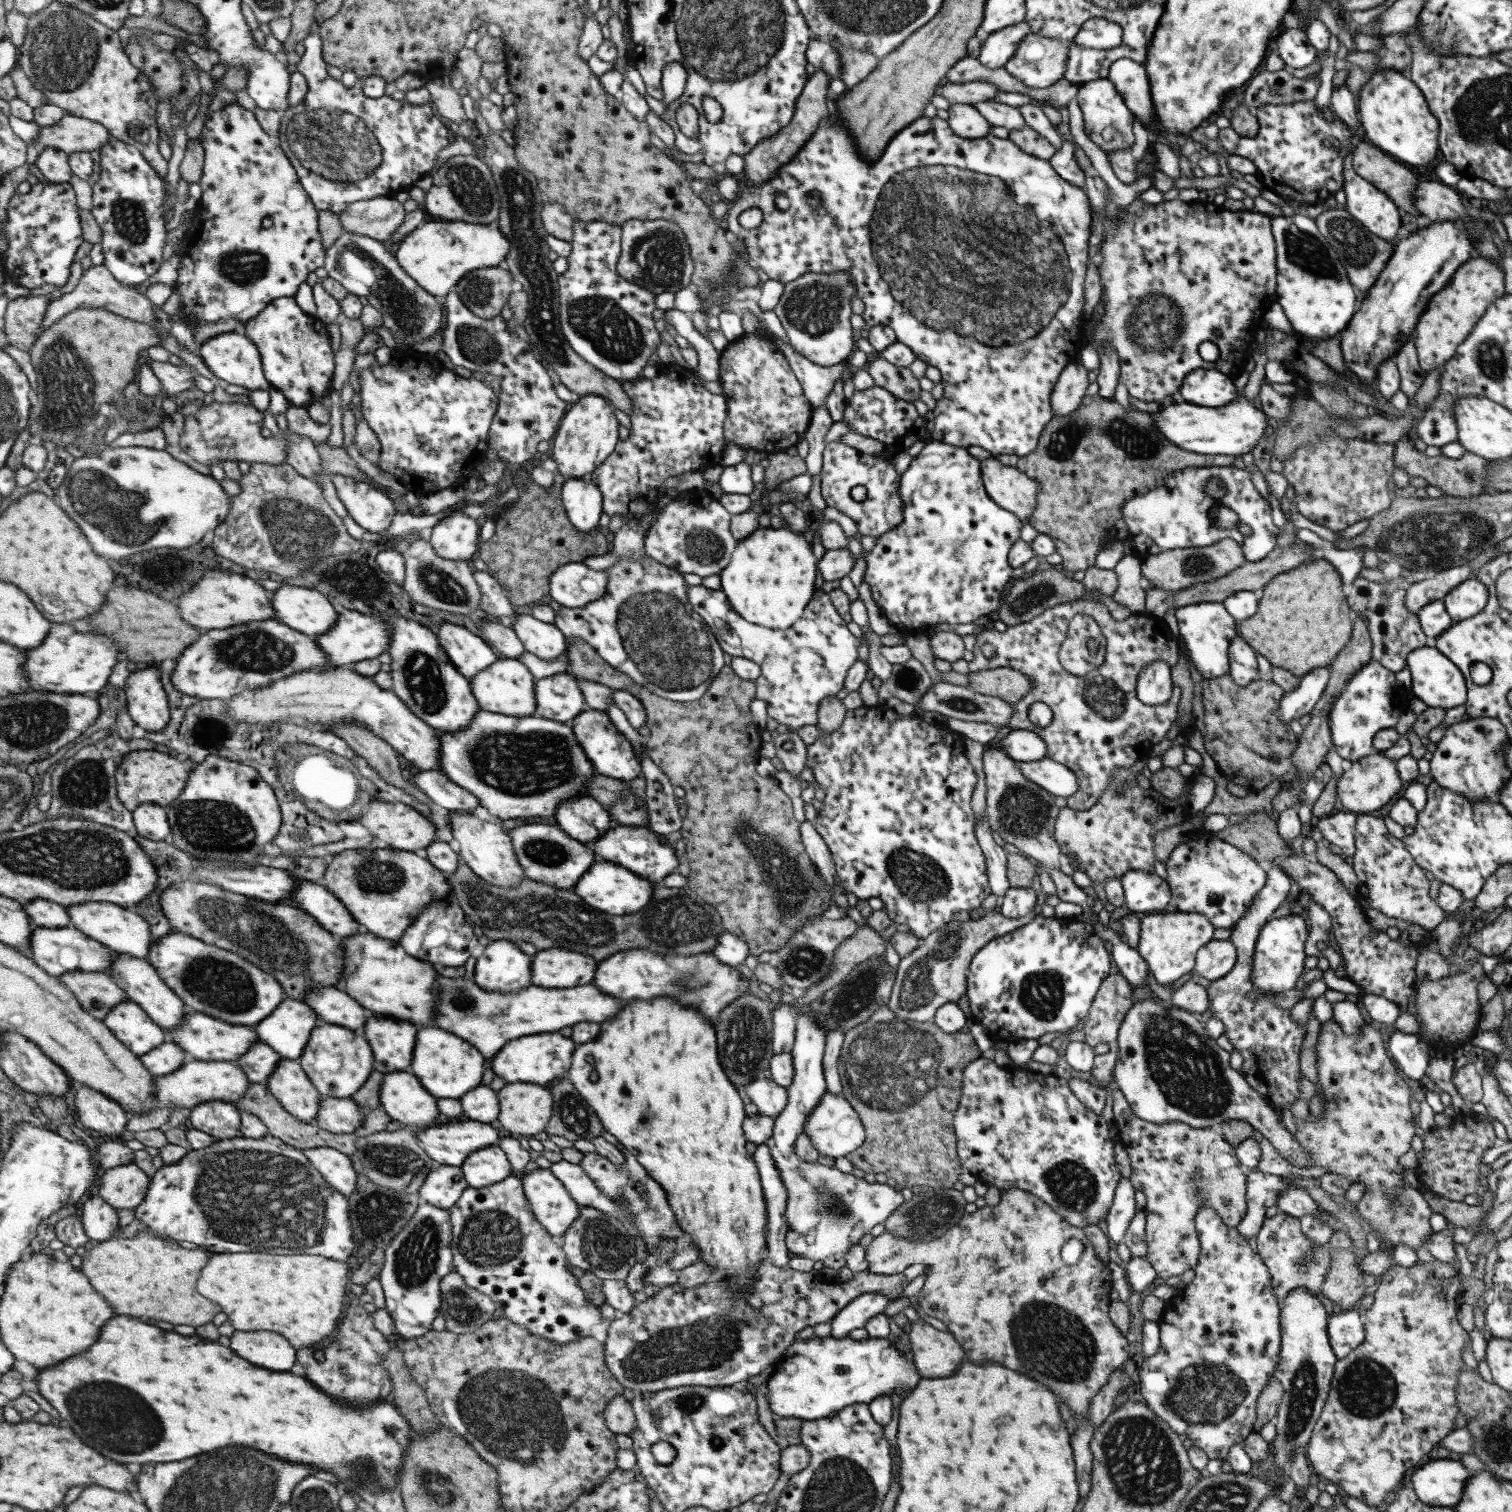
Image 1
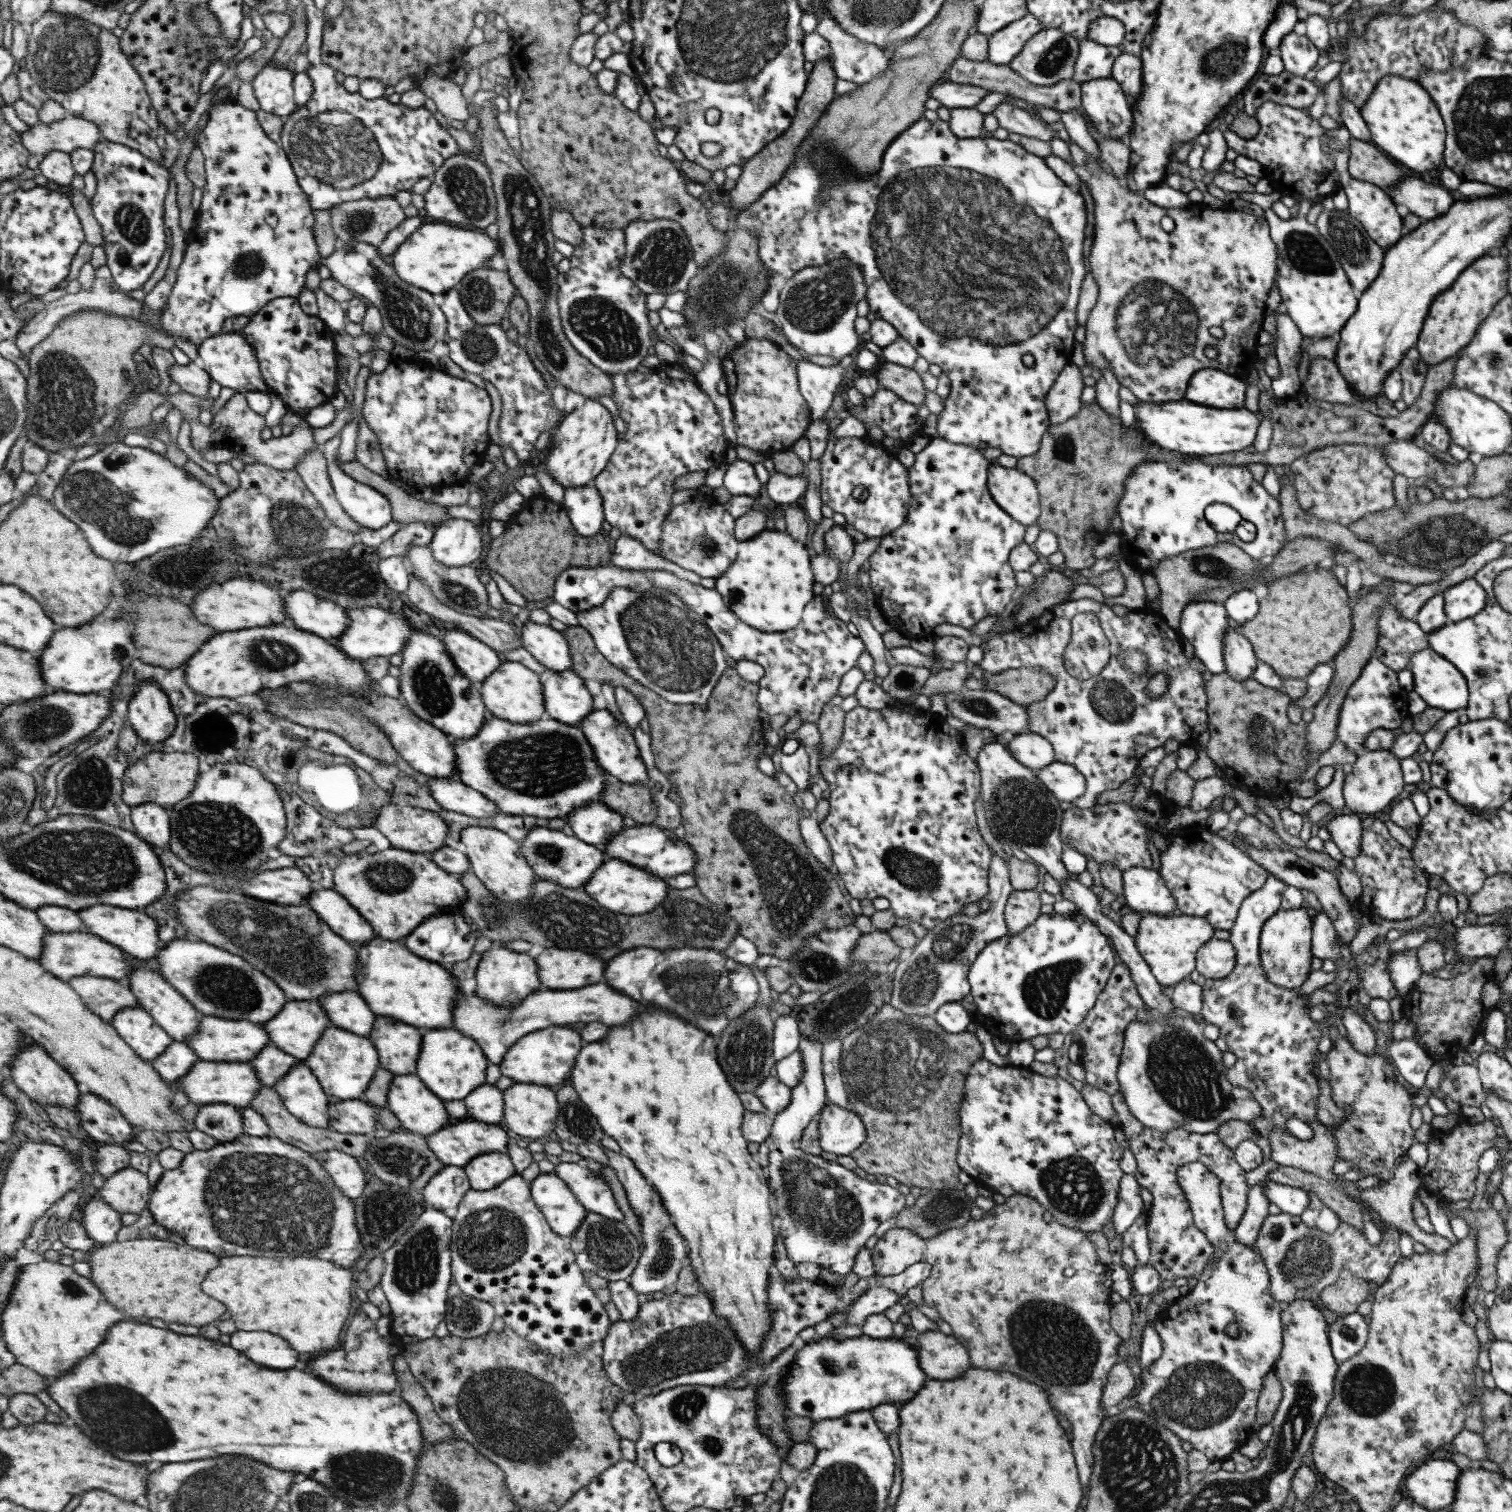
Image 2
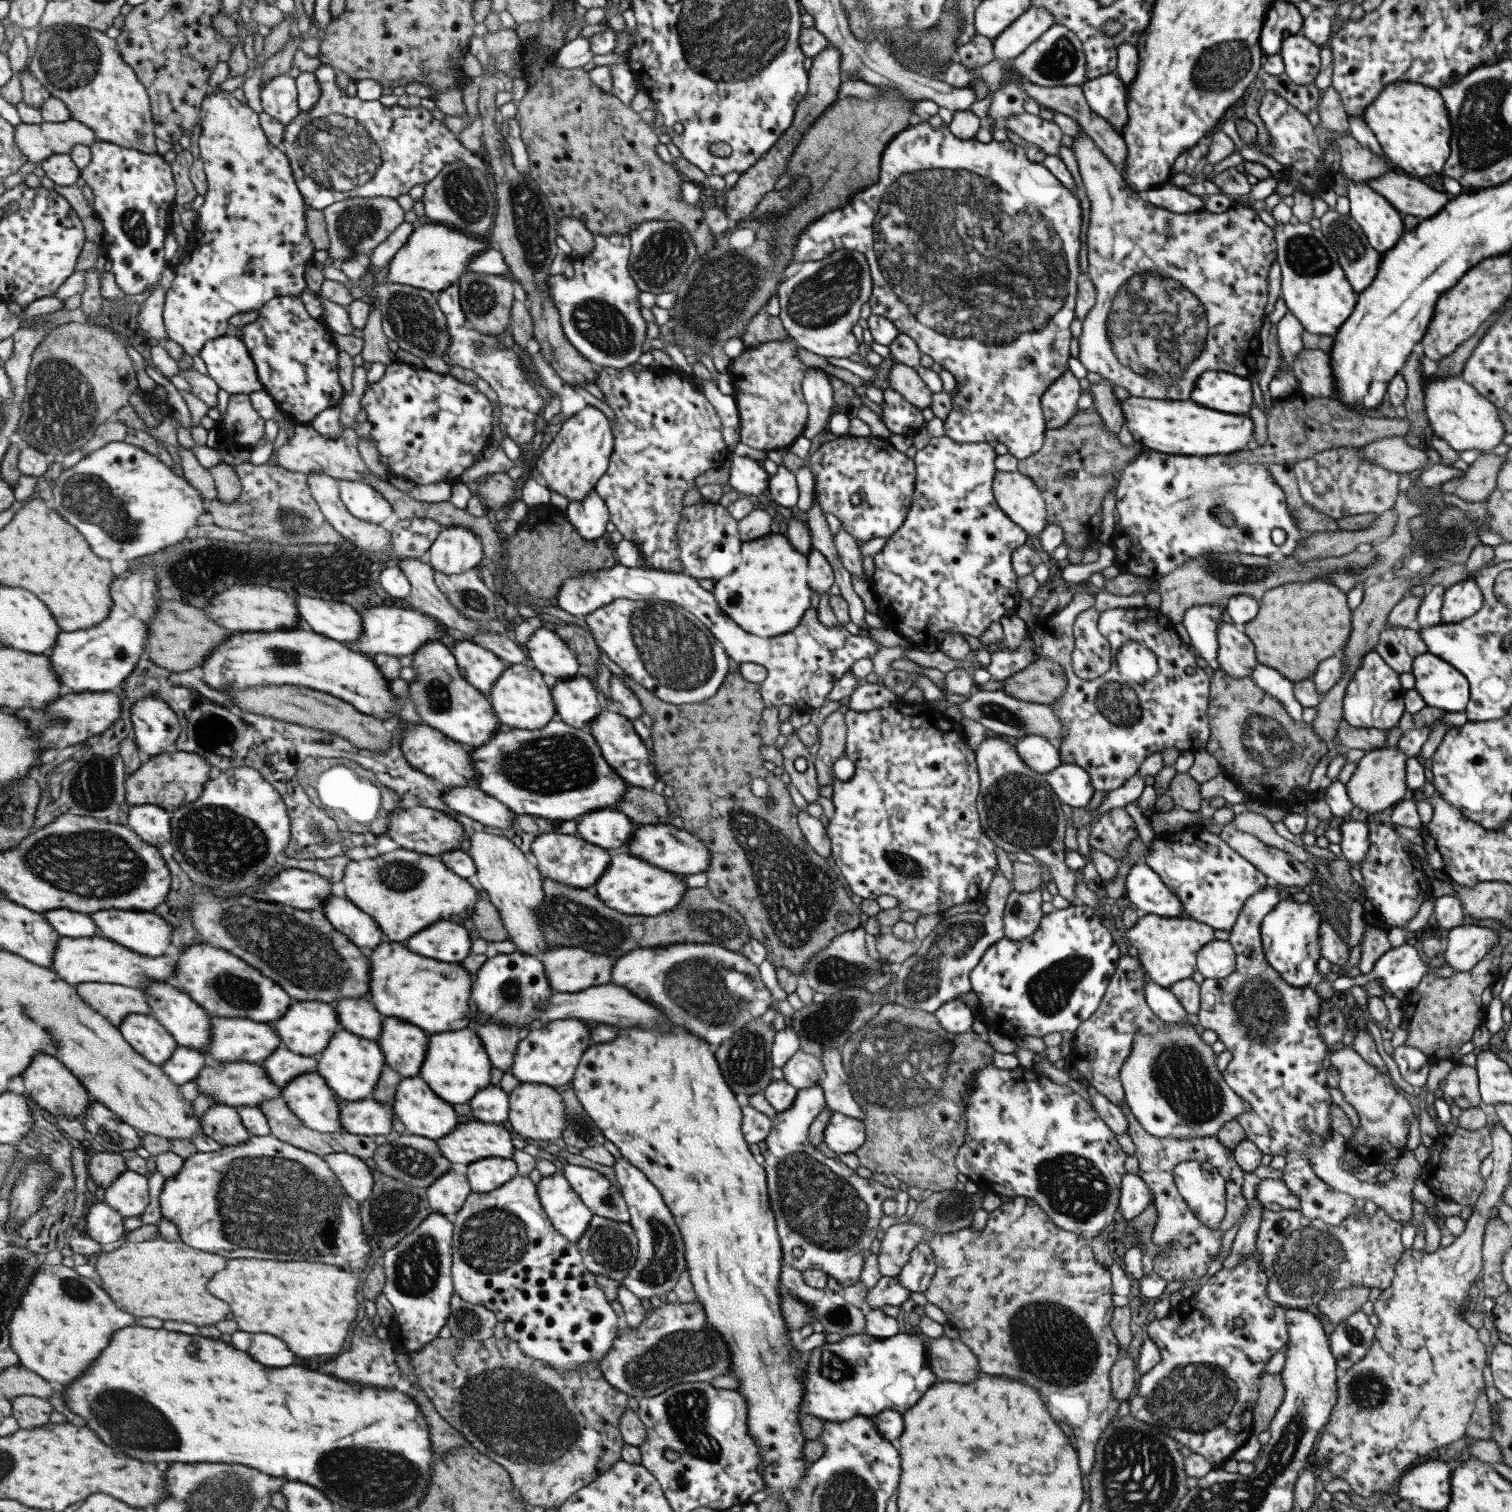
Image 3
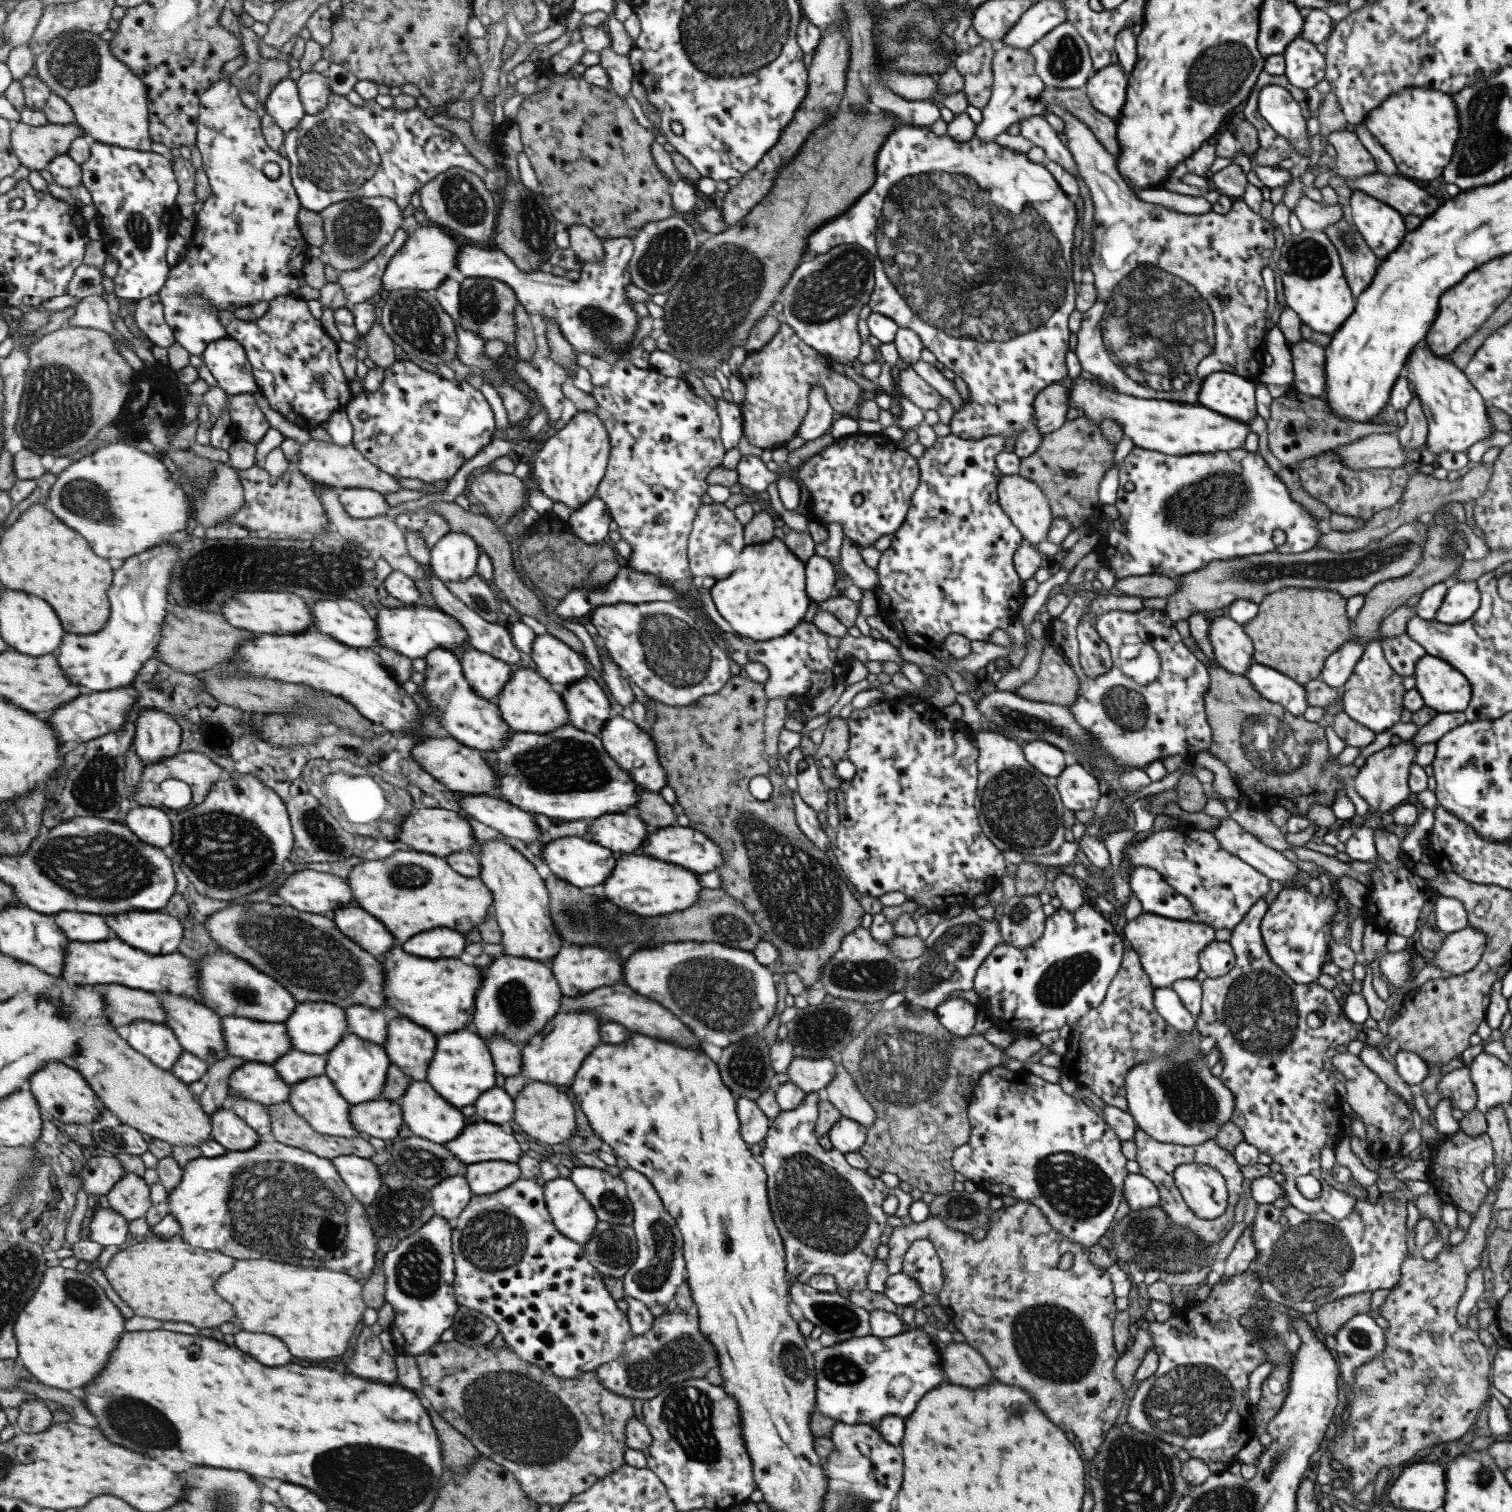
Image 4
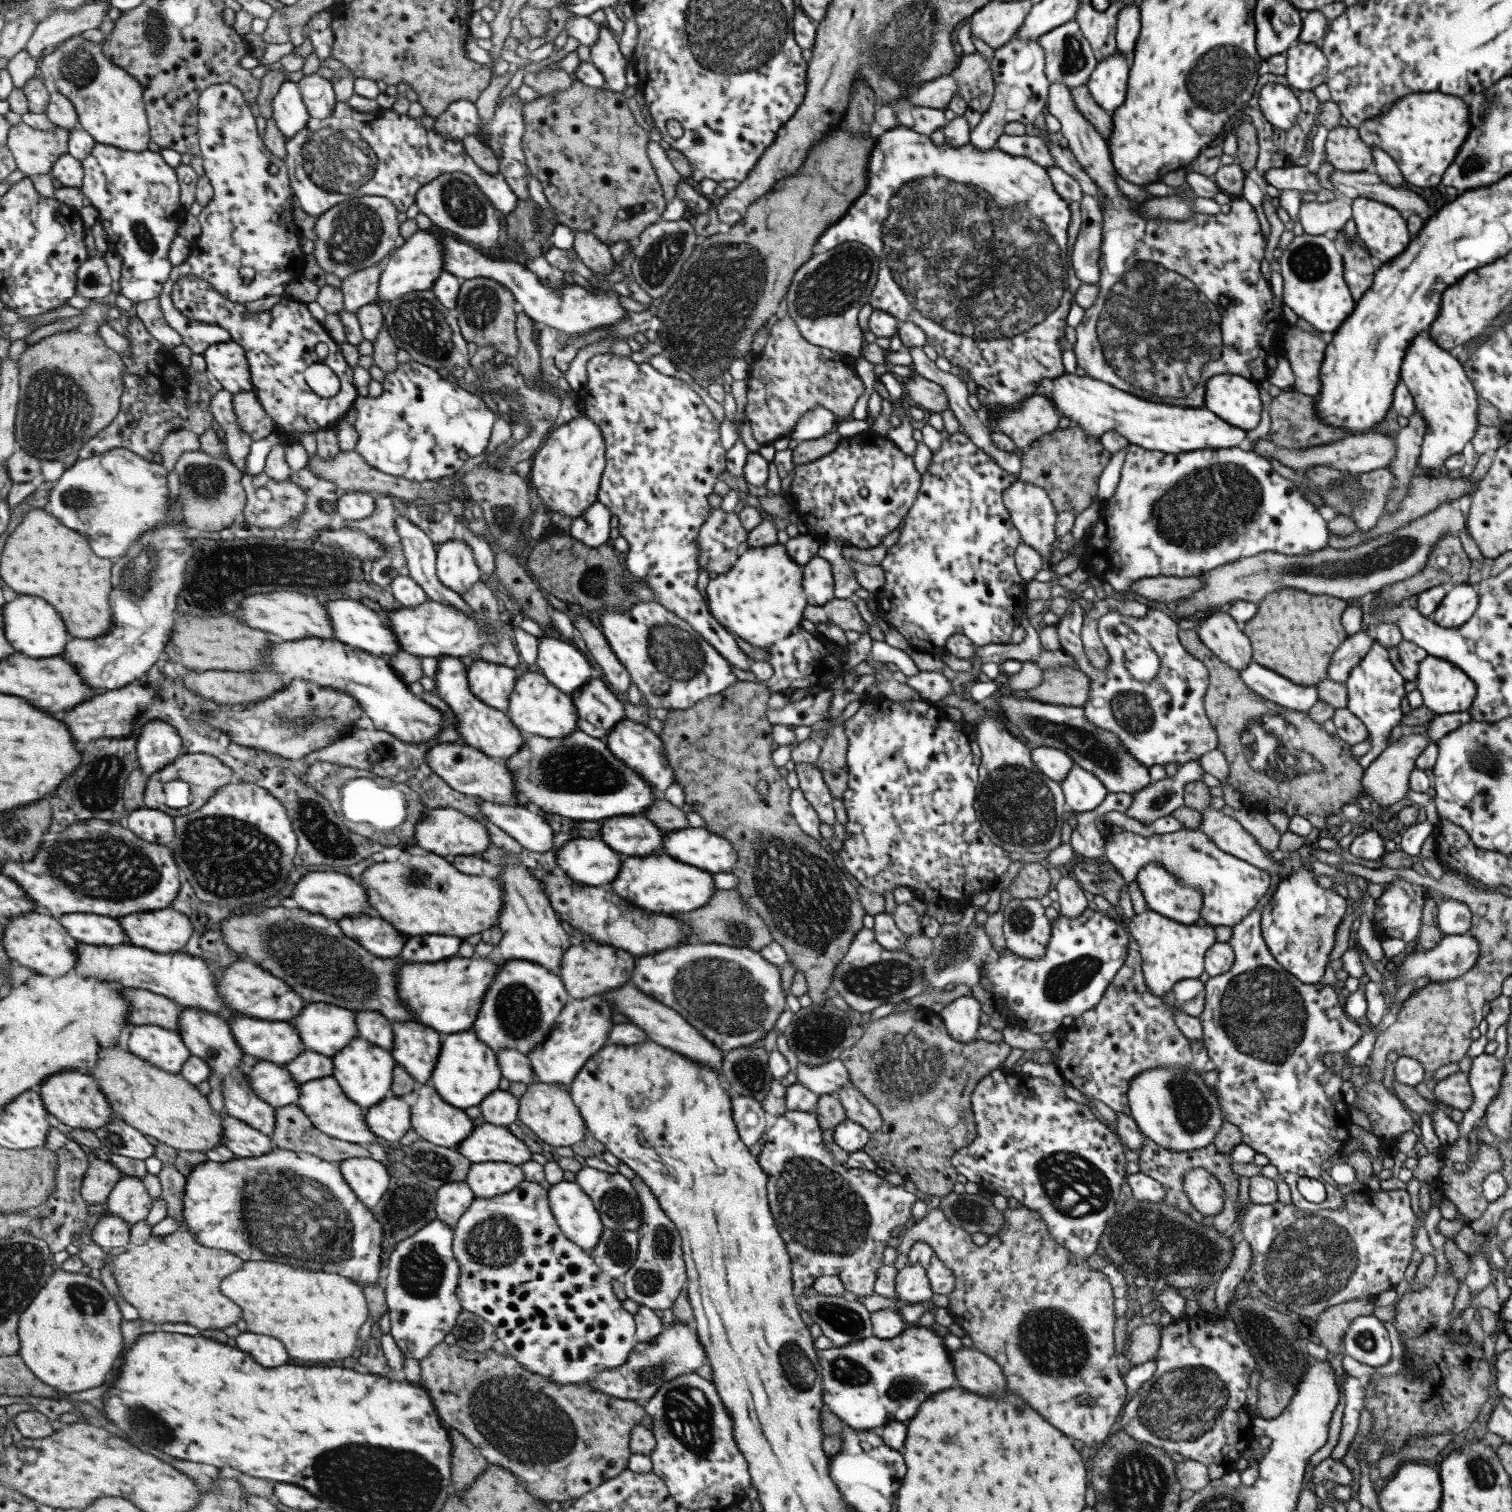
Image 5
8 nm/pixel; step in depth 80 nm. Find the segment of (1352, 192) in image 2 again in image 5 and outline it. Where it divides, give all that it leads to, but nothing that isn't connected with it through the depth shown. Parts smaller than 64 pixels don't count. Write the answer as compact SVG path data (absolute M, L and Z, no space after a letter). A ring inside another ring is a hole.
M1363 197L1354 198L1349 203L1351 220L1353 220L1356 228L1357 240L1377 264L1387 262L1403 252L1410 236L1409 232L1407 232L1404 216L1399 211L1379 201Z

